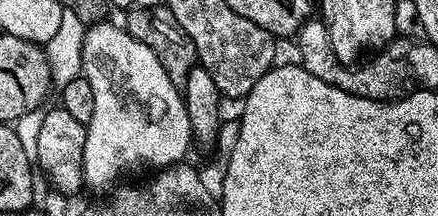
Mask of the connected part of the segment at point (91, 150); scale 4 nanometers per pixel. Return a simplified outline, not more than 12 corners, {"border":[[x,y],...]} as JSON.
{"border":[[89,26],[84,182],[168,169],[194,143],[181,88],[123,26]]}

